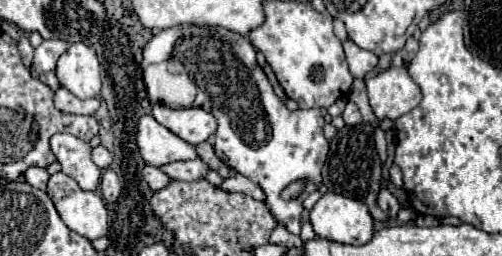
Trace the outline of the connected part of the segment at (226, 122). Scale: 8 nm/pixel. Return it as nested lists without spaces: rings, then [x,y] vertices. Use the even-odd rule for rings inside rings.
[[[177,25],[163,29],[155,33],[143,47],[141,65],[147,69],[153,63],[169,59],[183,63],[189,77],[197,85],[193,105],[209,111],[217,119],[217,157],[237,173],[257,183],[265,191],[265,205],[275,215],[275,219],[283,223],[293,235],[299,235],[303,199],[319,187],[321,167],[328,159],[329,143],[323,137],[327,109],[285,109],[281,99],[273,93],[263,69],[257,65],[251,41],[243,37],[243,43],[237,41],[237,49],[233,49],[231,37],[233,33],[227,29],[209,25]],[[295,181],[305,181],[305,189],[293,201],[285,201],[281,191]]]

